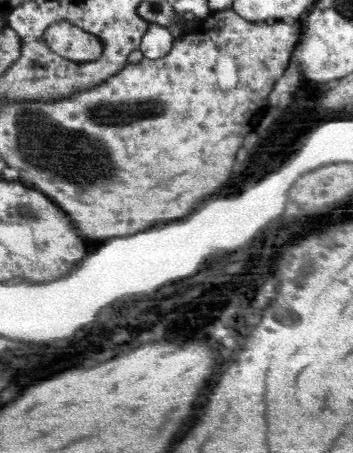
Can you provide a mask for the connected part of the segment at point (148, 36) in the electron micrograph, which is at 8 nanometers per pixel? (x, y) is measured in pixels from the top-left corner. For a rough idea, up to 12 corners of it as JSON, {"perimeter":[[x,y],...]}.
{"perimeter":[[151,23],[128,62],[163,58],[174,40],[168,27]]}

